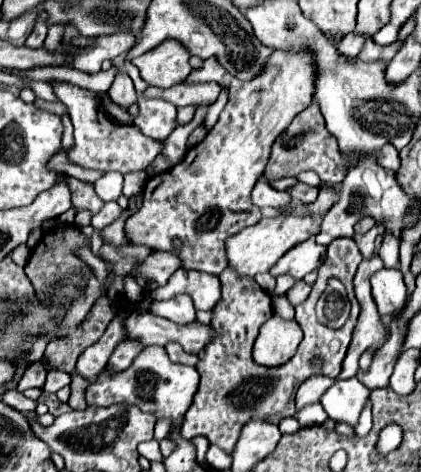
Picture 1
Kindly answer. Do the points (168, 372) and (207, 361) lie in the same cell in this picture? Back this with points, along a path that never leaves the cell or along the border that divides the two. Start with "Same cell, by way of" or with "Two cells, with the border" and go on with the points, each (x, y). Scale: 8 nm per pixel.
Two cells, with the border (179, 429), (184, 423), (186, 414), (193, 404), (194, 396), (198, 392), (200, 385), (200, 375), (196, 367)

